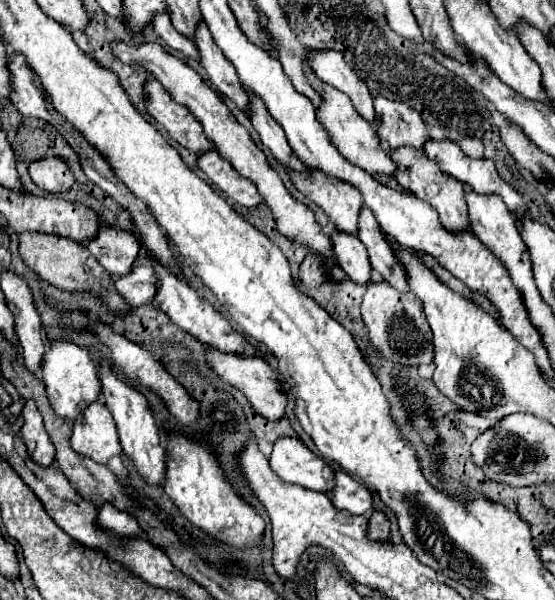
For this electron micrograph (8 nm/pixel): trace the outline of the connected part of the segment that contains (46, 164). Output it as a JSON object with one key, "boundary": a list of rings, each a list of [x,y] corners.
{"boundary":[[[58,156],[32,162],[28,172],[30,172],[30,178],[34,180],[34,184],[38,188],[50,192],[50,194],[66,192],[74,184],[72,172],[68,170],[66,162],[62,158],[58,158]]]}

